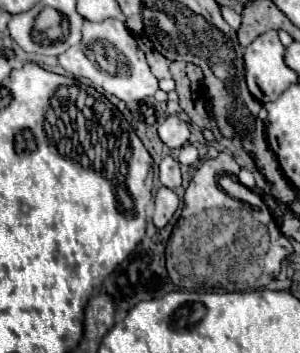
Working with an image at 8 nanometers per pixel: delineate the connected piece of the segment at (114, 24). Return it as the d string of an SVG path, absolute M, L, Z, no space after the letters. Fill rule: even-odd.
M105 19L101 23L87 21L83 25L83 41L61 53L59 65L73 77L85 77L125 103L151 97L159 89L157 77L151 73L145 53L119 19Z

